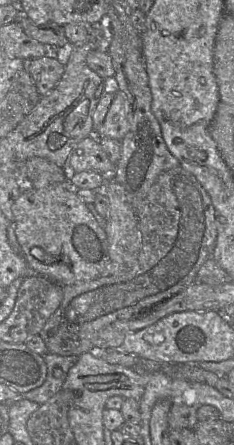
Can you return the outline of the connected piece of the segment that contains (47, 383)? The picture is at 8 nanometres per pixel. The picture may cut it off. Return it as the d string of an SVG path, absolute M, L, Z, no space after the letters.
M47 353L44 360L47 367L47 374L41 386L29 390L21 397L33 401L39 405L45 403L49 398L62 390L69 370L78 361L79 356L61 356L53 353Z

